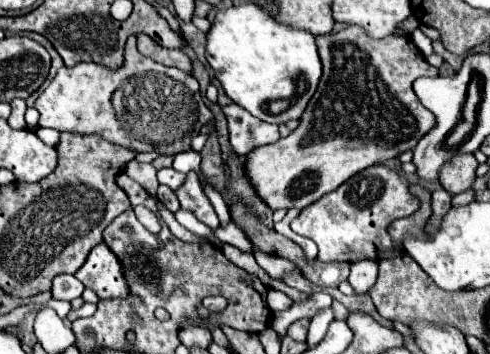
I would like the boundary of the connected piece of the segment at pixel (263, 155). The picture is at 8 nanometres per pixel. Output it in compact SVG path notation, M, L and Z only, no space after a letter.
M347 26L337 34L317 36L317 48L323 62L323 76L317 92L309 100L299 126L273 144L259 146L247 154L247 174L257 194L273 208L305 208L323 194L333 192L357 172L397 158L435 126L433 112L427 110L413 92L413 80L419 76L437 76L439 68L425 62L423 54L413 46L409 34L395 32L385 38L369 38L361 26Z

